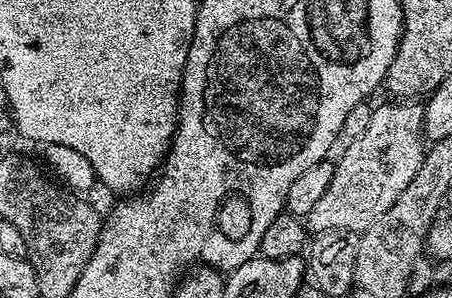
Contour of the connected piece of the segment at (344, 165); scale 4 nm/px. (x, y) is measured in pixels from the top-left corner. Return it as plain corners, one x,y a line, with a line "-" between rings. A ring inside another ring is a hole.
418,101
389,102
377,104
368,129
345,144
346,152
334,163
334,176
324,191
324,197
320,197
320,201
316,201
304,216
311,232
367,231
393,205
396,197
408,189
412,177
416,177
424,154
423,104

